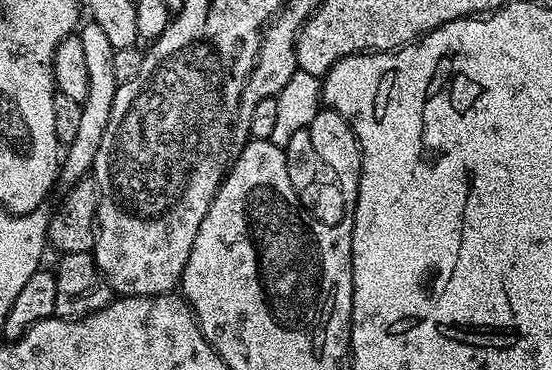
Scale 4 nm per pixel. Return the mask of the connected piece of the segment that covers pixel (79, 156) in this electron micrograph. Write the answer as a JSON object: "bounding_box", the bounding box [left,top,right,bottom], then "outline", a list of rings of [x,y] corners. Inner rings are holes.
{"bounding_box":[60,21,119,185],"outline":[[[86,21],[81,24],[77,36],[88,64],[88,97],[82,102],[76,138],[68,144],[60,159],[60,179],[63,184],[66,182],[66,185],[76,184],[91,174],[96,161],[96,149],[100,149],[100,141],[104,141],[104,129],[108,129],[108,117],[112,117],[112,105],[119,84],[112,65],[115,49],[112,41],[108,41],[104,29],[100,29],[100,25],[92,21]]]}

